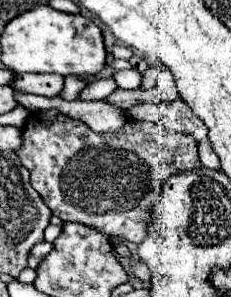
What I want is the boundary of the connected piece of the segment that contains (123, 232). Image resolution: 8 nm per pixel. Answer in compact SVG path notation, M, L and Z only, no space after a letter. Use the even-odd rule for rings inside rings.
M56 109L30 113L22 131L22 147L16 153L32 175L32 187L40 193L52 215L58 215L62 221L88 223L106 235L120 235L132 243L140 243L146 237L146 215L160 197L168 175L200 167L192 135L170 133L160 125L140 121L128 121L118 133L94 133L82 121L74 121Z

